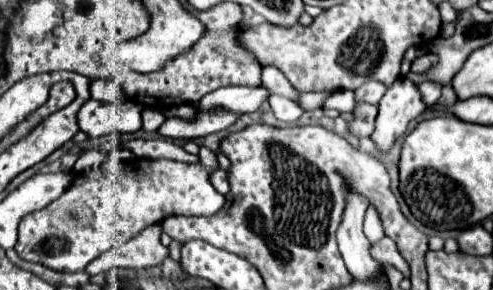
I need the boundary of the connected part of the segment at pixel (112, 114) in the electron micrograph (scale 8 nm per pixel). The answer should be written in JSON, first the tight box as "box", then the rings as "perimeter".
{"box":[78,100,142,138],"perimeter":[[[88,100],[78,112],[78,124],[90,138],[100,138],[112,132],[138,132],[142,128],[140,106],[130,100],[124,104]]]}

